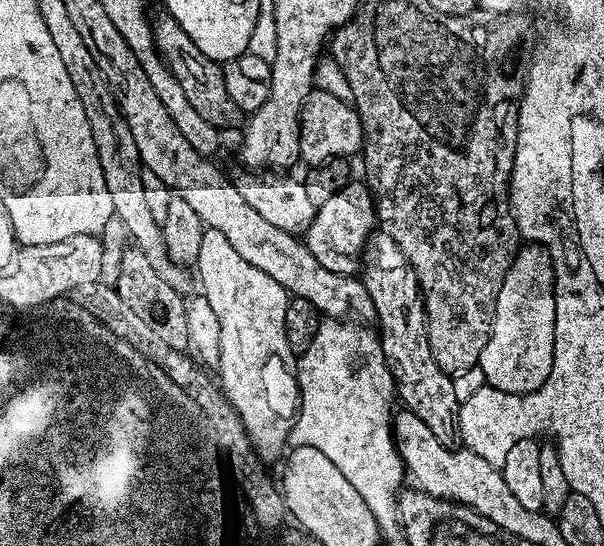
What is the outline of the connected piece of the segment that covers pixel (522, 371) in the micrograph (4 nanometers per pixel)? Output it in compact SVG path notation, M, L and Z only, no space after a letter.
M525 244L517 251L517 255L513 258L511 268L507 272L507 276L503 280L503 288L499 288L499 300L495 304L495 316L493 317L493 327L491 328L491 336L487 340L487 344L481 353L479 363L479 371L483 377L484 385L493 386L499 392L511 392L512 394L530 394L537 391L539 387L545 383L547 376L551 376L551 364L555 356L555 292L553 291L553 268L554 264L549 255L549 251L540 244Z

